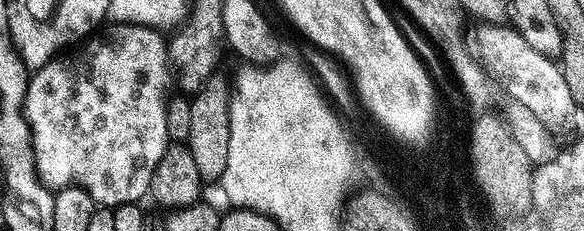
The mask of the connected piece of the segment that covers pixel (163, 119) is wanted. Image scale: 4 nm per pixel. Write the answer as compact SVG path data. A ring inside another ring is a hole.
M113 23L110 26L110 29L103 30L101 34L98 32L96 35L90 36L80 47L74 48L64 55L54 56L53 60L47 61L43 68L36 70L29 79L23 110L25 120L29 123L29 136L33 147L33 167L42 185L47 186L51 191L74 187L85 189L91 195L93 202L101 207L132 205L140 202L142 200L140 197L144 193L150 192L156 165L163 158L164 151L171 142L169 117L165 114L165 88L169 85L169 71L171 71L166 38L156 30L146 28L145 25Z

